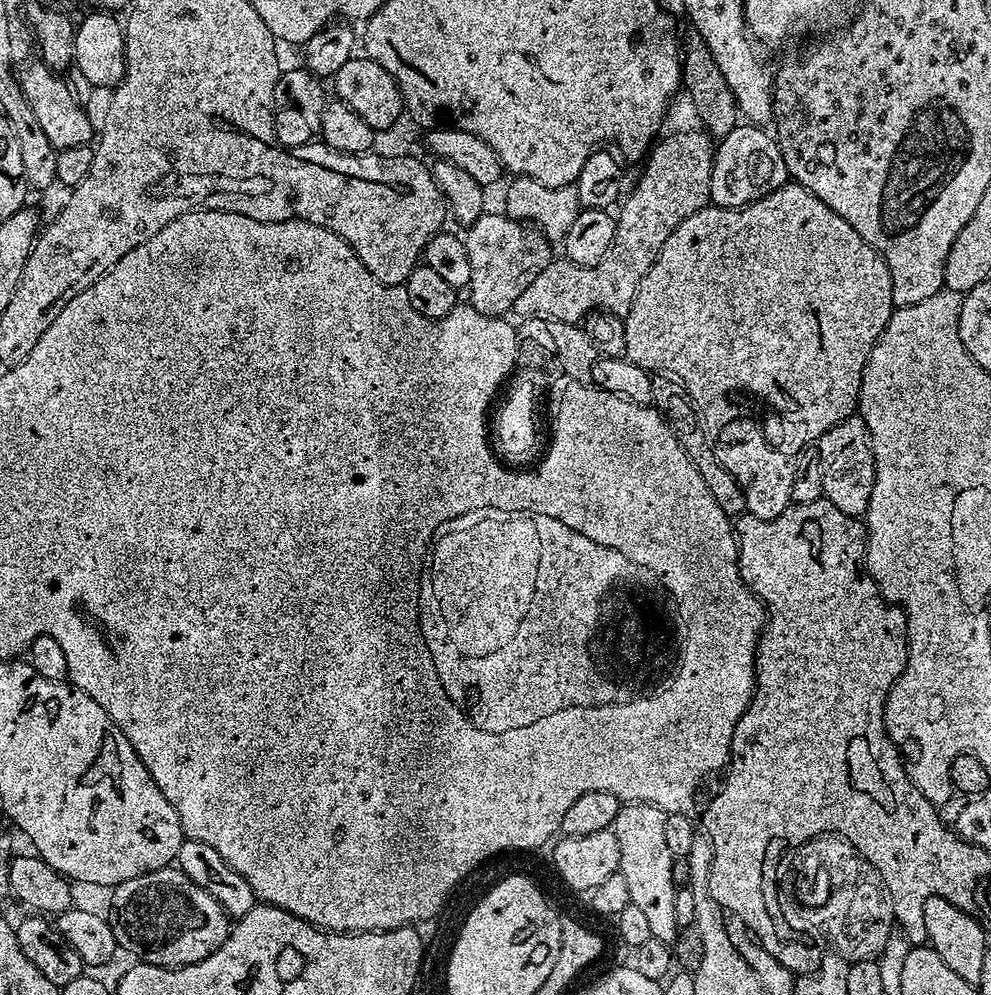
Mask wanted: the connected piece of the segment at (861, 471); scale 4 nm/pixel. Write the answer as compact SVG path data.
M853 414L838 422L818 441L820 465L822 466L823 499L830 501L842 514L863 517L870 506L870 490L874 490L876 463L872 439L866 430L866 422L858 414Z

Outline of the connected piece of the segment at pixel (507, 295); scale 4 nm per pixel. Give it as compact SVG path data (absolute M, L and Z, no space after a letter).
M485 211L478 222L467 225L462 239L466 246L466 258L470 258L470 282L466 289L467 303L478 314L503 317L516 307L518 294L526 290L528 279L546 267L553 259L550 241L539 228L530 223L501 214Z

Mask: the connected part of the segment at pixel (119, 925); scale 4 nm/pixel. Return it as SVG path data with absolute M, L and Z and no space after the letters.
M178 866L159 868L153 872L142 874L138 878L130 878L126 882L115 885L111 889L112 912L110 923L114 930L114 938L121 949L124 948L139 963L158 966L159 968L181 968L202 962L202 958L210 958L222 942L226 942L230 931L230 917L224 907L206 890L194 886L190 878Z

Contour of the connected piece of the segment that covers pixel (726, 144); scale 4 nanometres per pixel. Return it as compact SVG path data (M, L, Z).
M740 122L735 128L719 137L712 153L710 174L711 203L718 208L745 208L766 194L789 183L788 167L775 139L764 133L763 127Z

